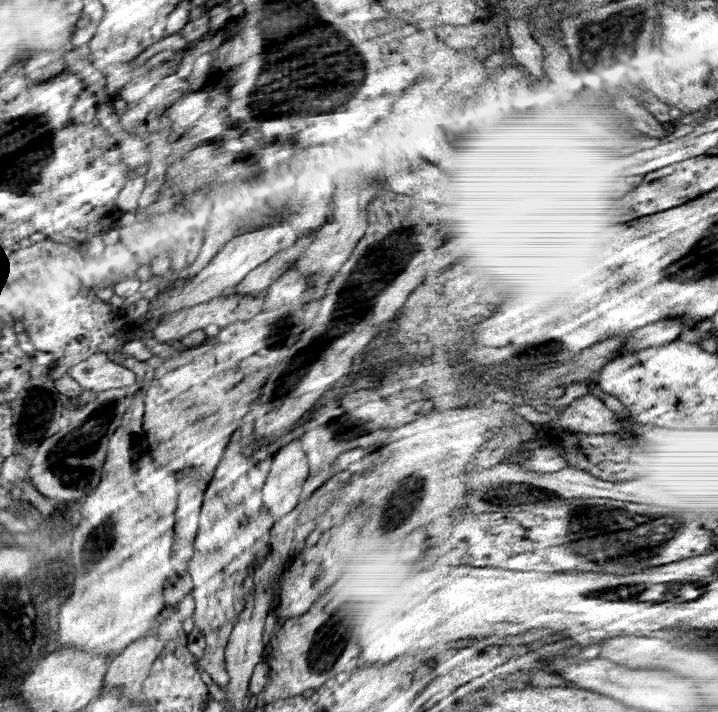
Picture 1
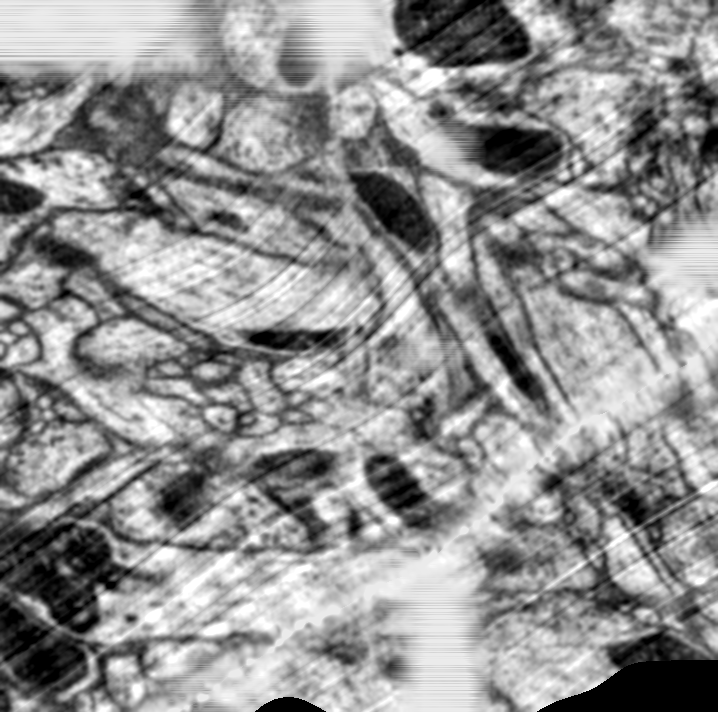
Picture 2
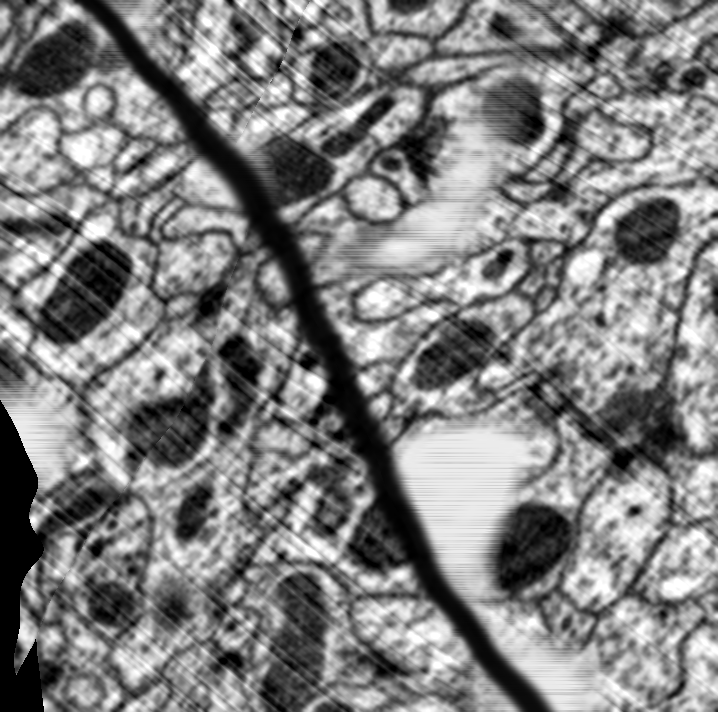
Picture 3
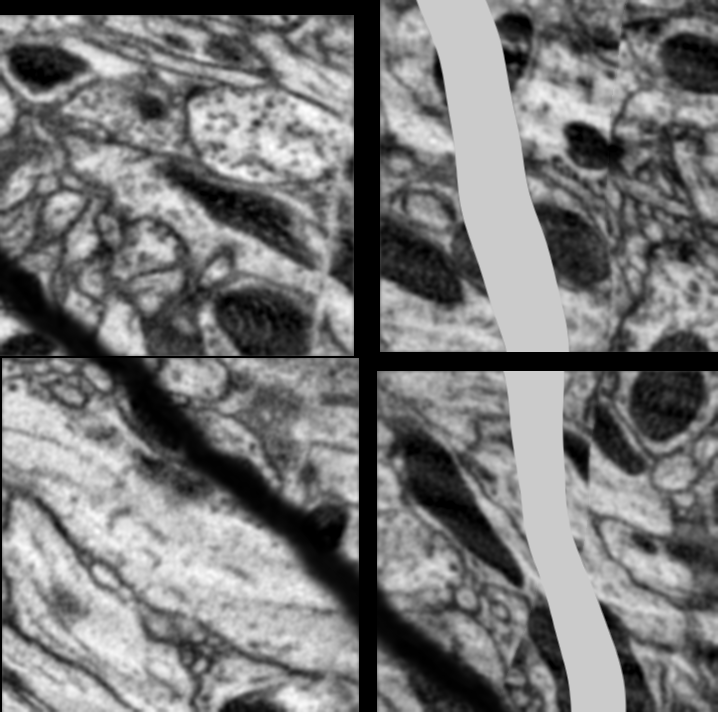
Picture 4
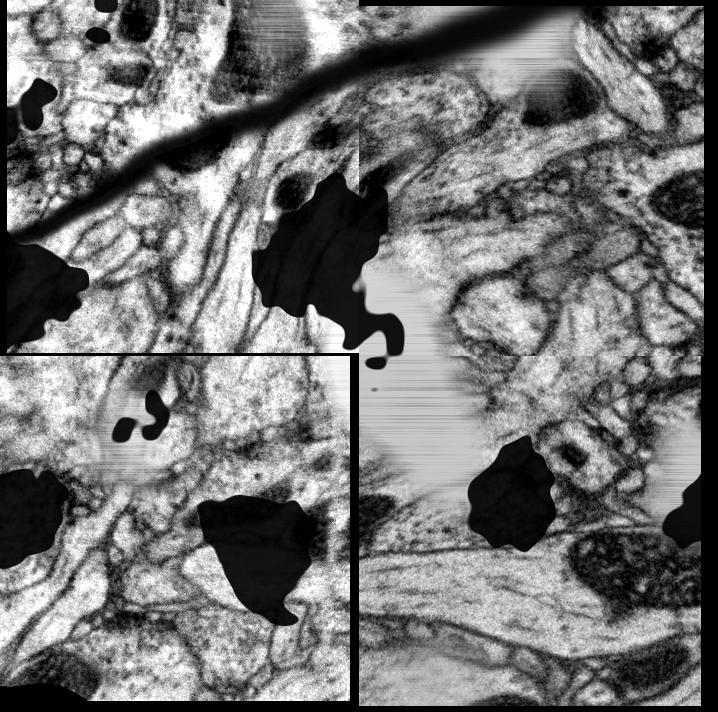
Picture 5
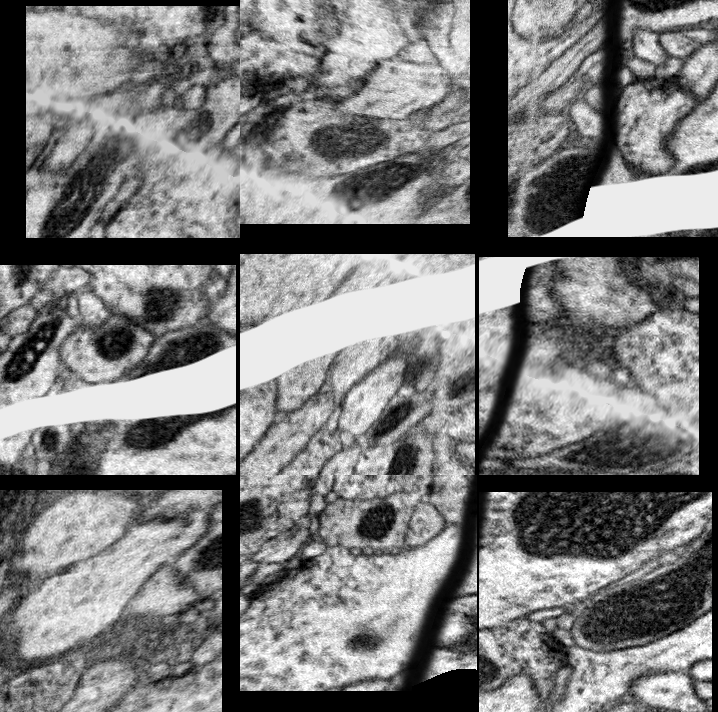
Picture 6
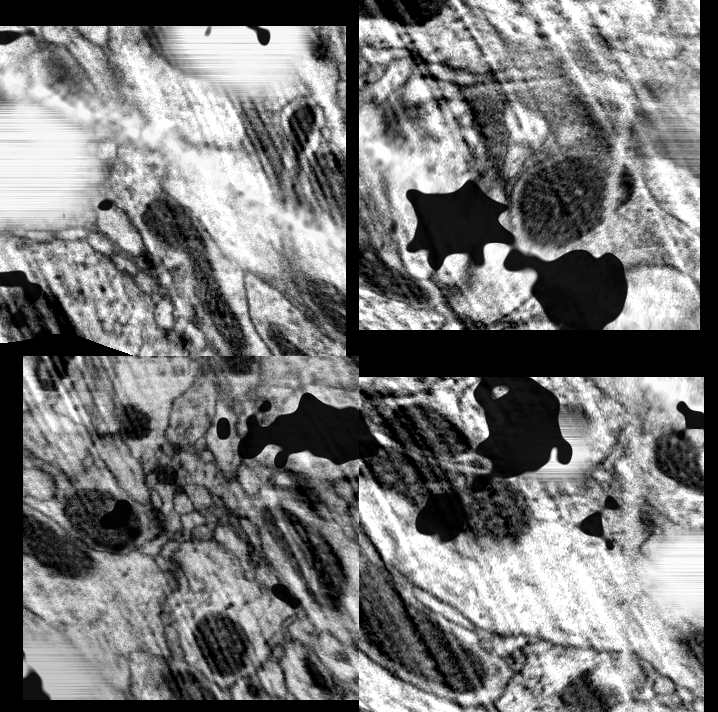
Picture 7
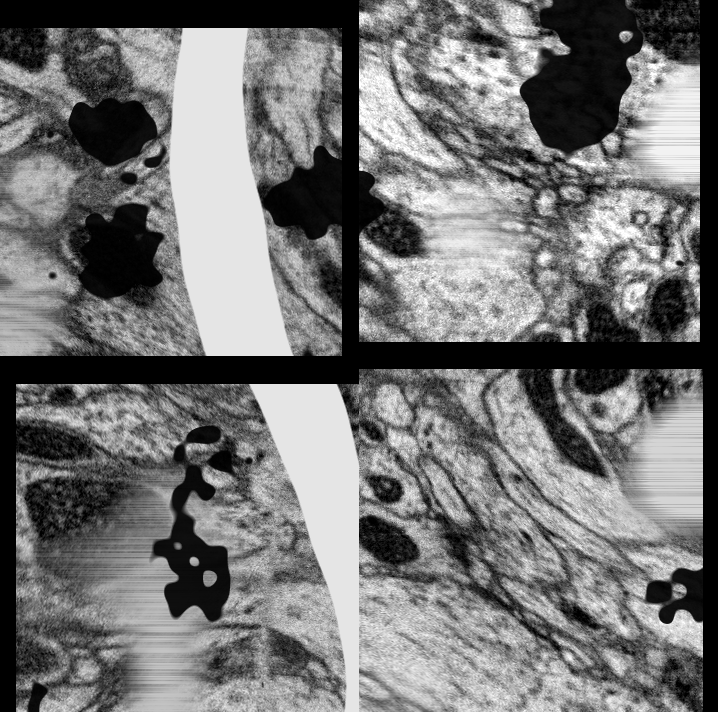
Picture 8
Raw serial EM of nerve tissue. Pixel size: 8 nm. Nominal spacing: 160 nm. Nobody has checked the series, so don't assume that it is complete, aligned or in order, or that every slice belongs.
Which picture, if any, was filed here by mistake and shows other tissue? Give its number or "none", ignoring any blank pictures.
3

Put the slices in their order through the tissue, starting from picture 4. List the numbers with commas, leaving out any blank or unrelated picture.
4, 7, 6, 8, 1, 2, 5

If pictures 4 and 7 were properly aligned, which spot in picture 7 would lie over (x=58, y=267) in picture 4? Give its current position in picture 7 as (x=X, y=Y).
(x=390, y=194)

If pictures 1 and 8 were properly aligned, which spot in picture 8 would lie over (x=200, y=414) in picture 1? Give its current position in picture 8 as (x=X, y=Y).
(x=489, y=309)

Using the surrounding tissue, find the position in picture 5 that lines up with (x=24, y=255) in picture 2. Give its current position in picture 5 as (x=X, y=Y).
(x=672, y=264)

